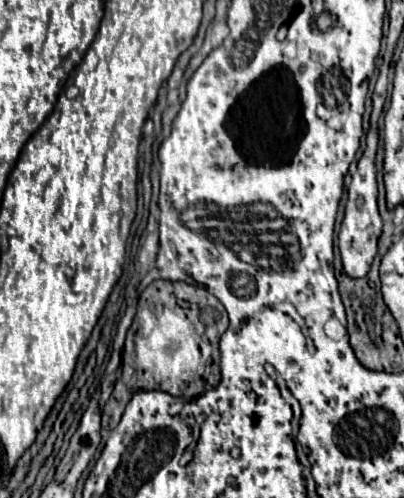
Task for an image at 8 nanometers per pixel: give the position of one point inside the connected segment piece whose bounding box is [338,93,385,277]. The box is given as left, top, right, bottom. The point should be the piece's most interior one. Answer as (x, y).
(361, 227)

